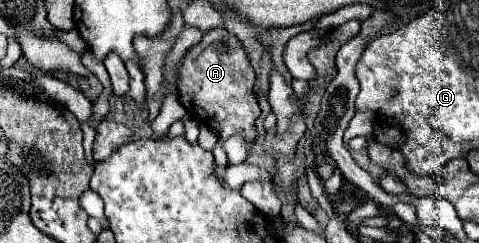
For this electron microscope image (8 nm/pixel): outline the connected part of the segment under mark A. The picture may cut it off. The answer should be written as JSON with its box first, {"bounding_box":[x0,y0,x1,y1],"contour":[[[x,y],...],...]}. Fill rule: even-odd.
{"bounding_box":[177,28,261,140],"contour":[[[225,28],[207,30],[199,44],[187,50],[181,66],[177,68],[177,92],[187,110],[205,126],[217,130],[221,140],[233,134],[255,140],[255,120],[261,108],[253,96],[255,72],[243,52],[243,46]]]}

